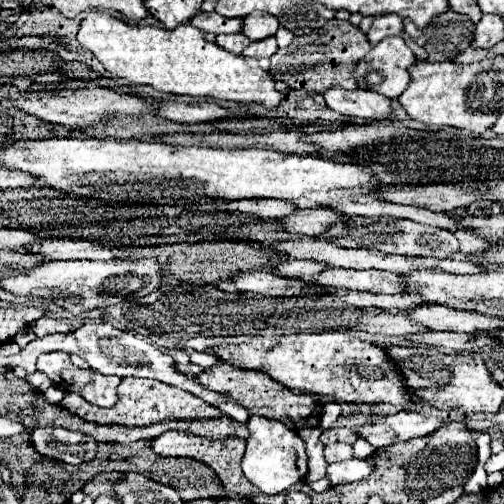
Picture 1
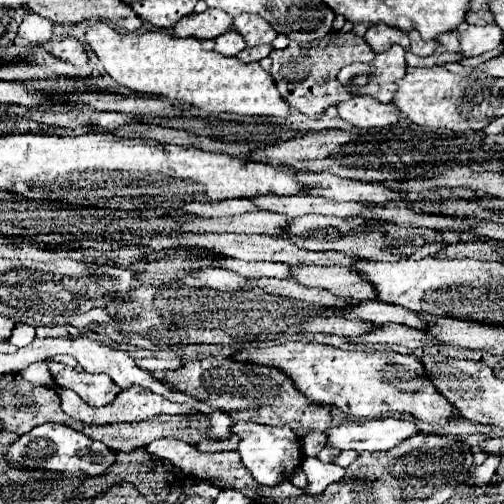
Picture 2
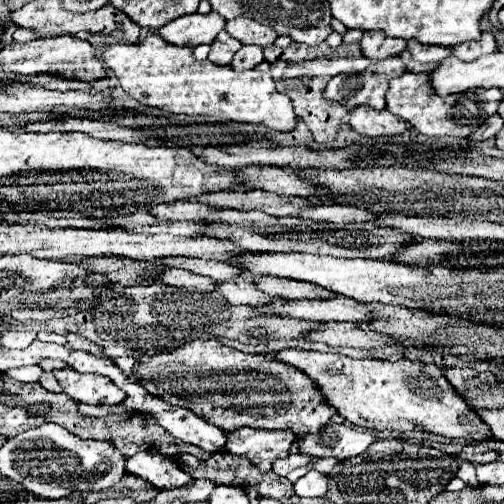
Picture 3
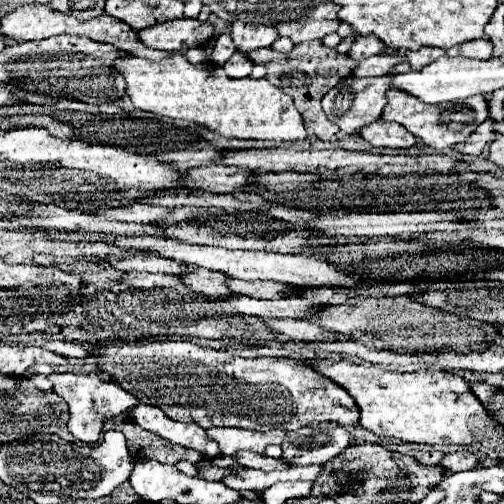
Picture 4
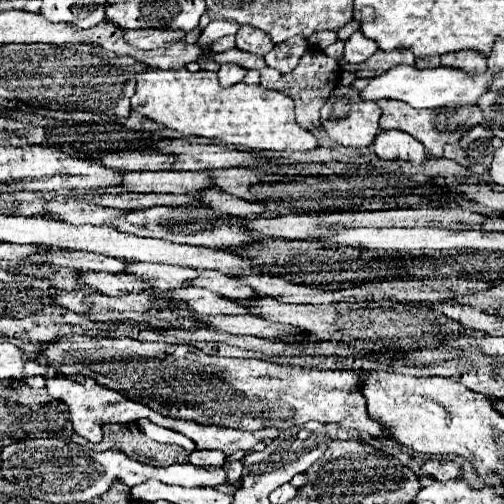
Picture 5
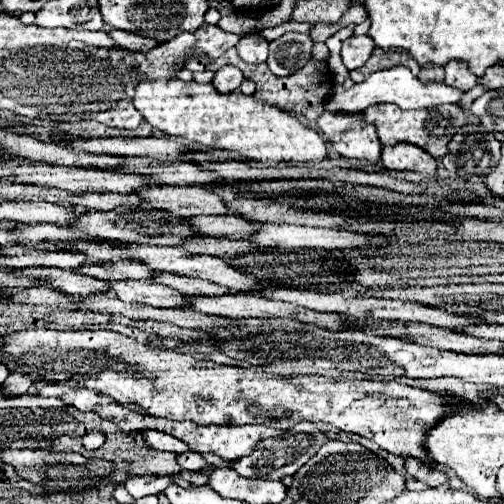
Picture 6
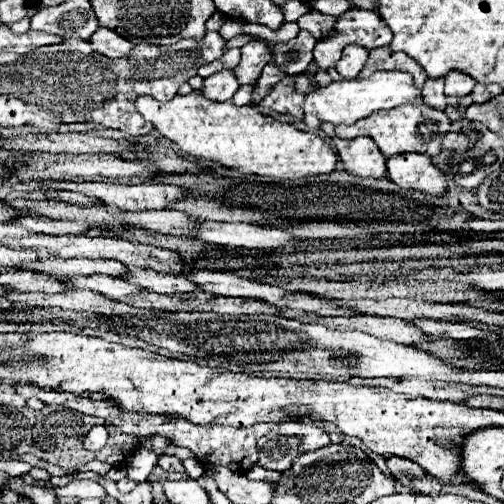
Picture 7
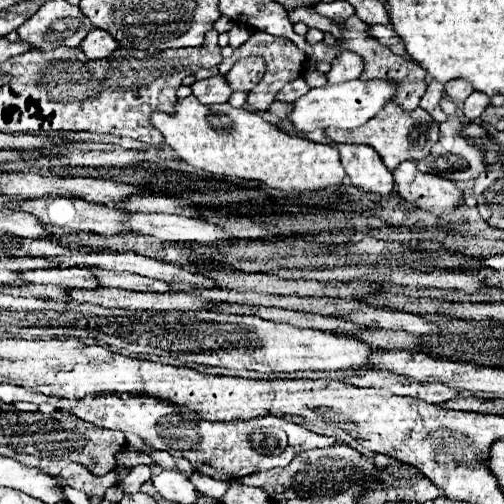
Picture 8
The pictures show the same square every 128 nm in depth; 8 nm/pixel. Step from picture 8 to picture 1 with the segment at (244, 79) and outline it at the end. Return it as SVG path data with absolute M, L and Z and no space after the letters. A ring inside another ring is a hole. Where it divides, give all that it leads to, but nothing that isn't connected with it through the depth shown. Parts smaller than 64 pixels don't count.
M252 12L244 18L244 30L242 32L250 40L262 40L262 38L276 34L278 28L280 28L280 22L276 20L276 16L268 16L268 12Z

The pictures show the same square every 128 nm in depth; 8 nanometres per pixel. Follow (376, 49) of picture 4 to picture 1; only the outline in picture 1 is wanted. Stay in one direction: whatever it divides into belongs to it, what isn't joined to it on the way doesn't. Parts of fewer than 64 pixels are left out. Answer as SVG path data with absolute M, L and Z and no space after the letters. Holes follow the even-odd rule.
M396 14L388 16L376 16L372 28L368 30L368 40L370 44L378 44L386 36L396 36L402 30L402 18Z

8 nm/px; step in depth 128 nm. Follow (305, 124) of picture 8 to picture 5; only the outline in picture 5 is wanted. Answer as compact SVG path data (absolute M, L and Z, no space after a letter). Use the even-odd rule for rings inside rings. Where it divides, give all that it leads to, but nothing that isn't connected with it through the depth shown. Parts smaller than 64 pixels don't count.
M394 66L388 72L372 78L372 82L360 92L364 100L380 100L392 98L410 104L412 108L442 108L442 106L464 106L474 104L484 92L490 90L496 72L486 70L480 76L468 76L468 72L460 72L460 68L436 66L436 68L416 68L416 66Z

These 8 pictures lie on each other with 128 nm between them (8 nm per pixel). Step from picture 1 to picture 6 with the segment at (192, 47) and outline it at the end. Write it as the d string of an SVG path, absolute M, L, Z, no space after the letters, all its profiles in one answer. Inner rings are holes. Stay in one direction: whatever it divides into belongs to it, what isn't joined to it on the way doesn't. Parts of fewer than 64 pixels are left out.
M178 78L142 80L136 86L134 108L150 126L162 130L164 134L194 140L204 148L236 150L248 160L320 162L328 154L320 134L312 128L306 128L294 114L272 108L270 104L260 104L254 94L242 94L240 90L220 94L212 82L198 84L194 80L184 82Z

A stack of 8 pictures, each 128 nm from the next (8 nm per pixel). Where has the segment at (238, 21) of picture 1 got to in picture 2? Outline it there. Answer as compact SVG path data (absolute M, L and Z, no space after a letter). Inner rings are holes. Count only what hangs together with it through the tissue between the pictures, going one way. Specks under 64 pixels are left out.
M208 8L202 14L188 14L184 16L170 32L174 36L194 36L194 38L216 38L222 32L232 28L232 18L222 12L222 10L214 10Z

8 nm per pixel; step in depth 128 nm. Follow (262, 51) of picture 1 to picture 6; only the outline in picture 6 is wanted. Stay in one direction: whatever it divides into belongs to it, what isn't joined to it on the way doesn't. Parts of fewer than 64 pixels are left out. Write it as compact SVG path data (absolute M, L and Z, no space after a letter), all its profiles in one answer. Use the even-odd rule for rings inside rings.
M224 66L224 68L220 68L216 72L212 84L216 86L218 92L224 92L226 94L226 92L236 90L242 84L242 80L244 80L244 74L236 66Z

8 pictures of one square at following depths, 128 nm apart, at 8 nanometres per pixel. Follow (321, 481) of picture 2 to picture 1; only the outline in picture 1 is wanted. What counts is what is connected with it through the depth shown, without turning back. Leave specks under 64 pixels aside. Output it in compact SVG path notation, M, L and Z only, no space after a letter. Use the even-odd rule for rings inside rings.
M350 458L342 462L334 462L326 468L326 478L336 484L348 484L354 480L368 478L372 472L372 462L368 458Z

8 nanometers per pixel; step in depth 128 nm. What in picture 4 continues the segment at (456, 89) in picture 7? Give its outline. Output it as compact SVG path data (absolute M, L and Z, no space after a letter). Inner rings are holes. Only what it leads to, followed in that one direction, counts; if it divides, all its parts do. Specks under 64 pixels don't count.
M472 40L472 42L456 44L446 54L448 56L468 56L468 58L484 60L484 58L492 56L492 42L488 42L488 40Z

